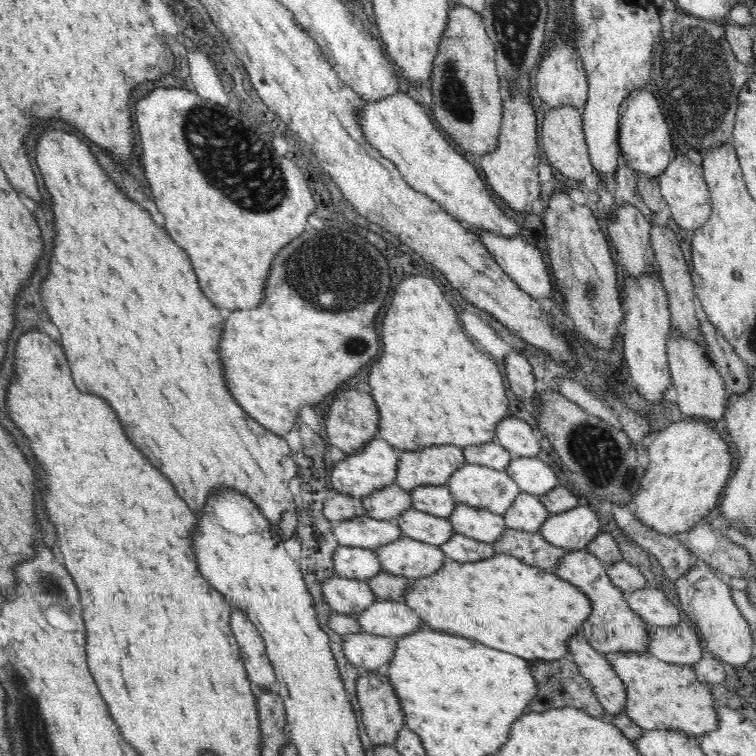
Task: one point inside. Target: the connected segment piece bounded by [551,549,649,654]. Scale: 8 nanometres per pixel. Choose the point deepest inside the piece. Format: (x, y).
(612, 626)

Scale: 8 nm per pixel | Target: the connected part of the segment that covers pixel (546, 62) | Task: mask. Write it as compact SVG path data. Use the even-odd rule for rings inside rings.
M556 44L547 57L541 57L536 72L536 90L548 107L573 106L582 110L588 94L587 74L574 44Z

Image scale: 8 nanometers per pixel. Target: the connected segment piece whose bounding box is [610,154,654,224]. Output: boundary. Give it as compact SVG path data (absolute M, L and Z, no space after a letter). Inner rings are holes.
M621 154L618 156L618 170L612 176L610 190L616 199L616 205L620 207L625 205L636 207L638 211L642 212L644 219L652 224L654 215L643 202L638 192L635 171L625 163L624 157Z

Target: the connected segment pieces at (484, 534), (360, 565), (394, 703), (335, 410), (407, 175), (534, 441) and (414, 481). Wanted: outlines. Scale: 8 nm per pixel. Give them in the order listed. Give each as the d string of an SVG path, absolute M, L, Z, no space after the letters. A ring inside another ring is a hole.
M461 503L456 504L447 519L454 532L488 544L498 540L508 528L502 515Z
M340 545L332 557L335 574L348 579L366 581L384 571L372 549Z
M384 671L362 672L356 683L358 705L362 711L362 724L364 724L364 730L367 730L368 738L373 746L392 746L398 740L399 730L406 728L404 714L402 714L404 711L400 710L400 702L394 692L396 691L392 688L392 683L390 683L390 679L386 678Z
M356 388L338 392L322 415L329 444L340 448L346 455L354 454L362 445L378 436L379 414L376 404L370 394Z
M400 92L377 101L363 101L361 110L357 114L357 121L367 141L384 158L388 158L397 166L402 178L413 189L434 200L442 206L446 213L456 218L462 225L472 225L472 227L478 227L493 234L500 234L505 238L520 237L520 227L502 212L500 206L494 204L494 196L490 194L484 180L480 179L478 170L471 164L470 158L460 150L455 151L448 144L446 138L432 124L432 119L421 102L408 97L406 93Z
M512 415L504 417L495 428L495 438L499 445L510 451L511 458L536 457L540 452L536 429Z
M434 445L422 451L399 451L395 483L404 491L419 486L447 485L453 472L466 464L463 448Z

